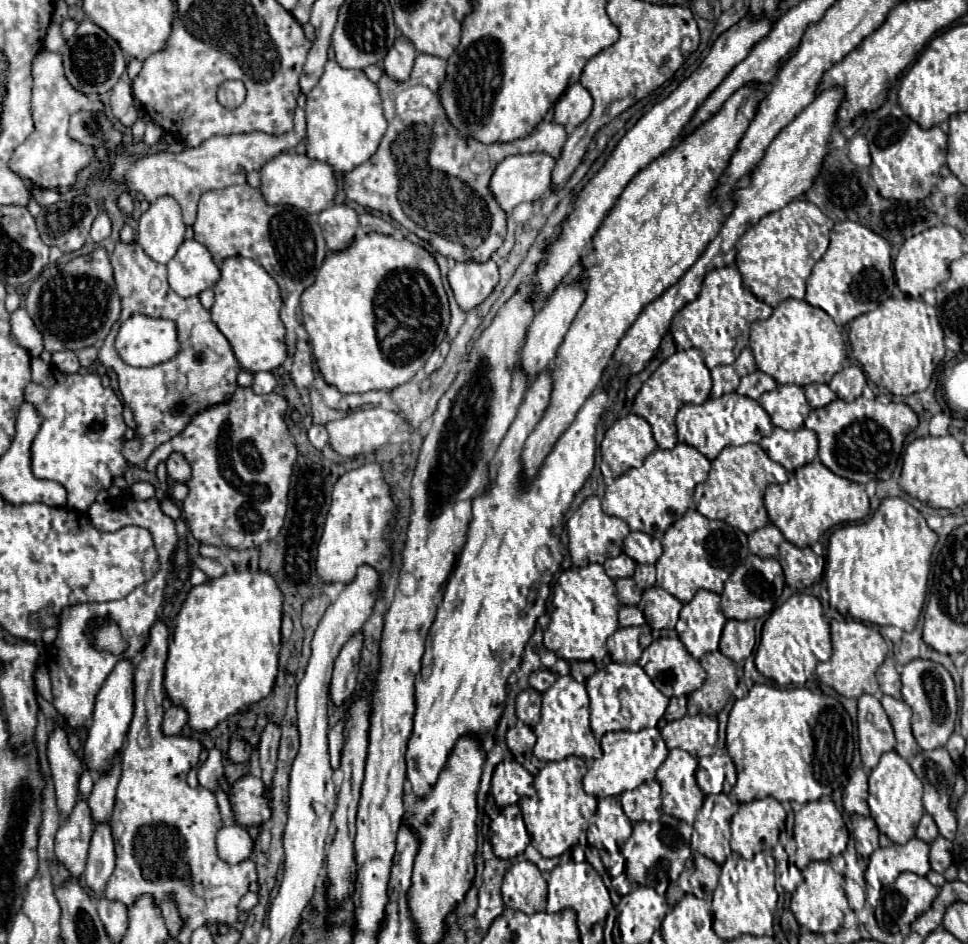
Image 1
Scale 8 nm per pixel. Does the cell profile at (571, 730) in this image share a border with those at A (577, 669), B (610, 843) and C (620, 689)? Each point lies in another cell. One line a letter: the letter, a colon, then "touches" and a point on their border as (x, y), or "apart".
A: touches (576, 679)
B: apart
C: touches (589, 713)

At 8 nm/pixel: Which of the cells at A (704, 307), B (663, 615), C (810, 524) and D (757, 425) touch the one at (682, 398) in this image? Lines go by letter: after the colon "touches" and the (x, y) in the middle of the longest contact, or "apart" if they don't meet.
A: touches (701, 354)
B: apart
C: apart
D: touches (678, 411)

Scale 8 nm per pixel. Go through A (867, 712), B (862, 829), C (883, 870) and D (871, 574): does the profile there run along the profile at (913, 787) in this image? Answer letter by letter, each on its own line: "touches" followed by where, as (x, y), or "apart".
A: touches (880, 758)
B: touches (875, 823)
C: touches (906, 842)
D: apart

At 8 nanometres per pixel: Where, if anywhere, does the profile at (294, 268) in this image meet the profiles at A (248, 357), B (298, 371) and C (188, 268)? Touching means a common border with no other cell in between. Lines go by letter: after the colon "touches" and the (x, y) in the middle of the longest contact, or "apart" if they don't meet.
A: touches (279, 292)
B: touches (294, 350)
C: touches (208, 251)

